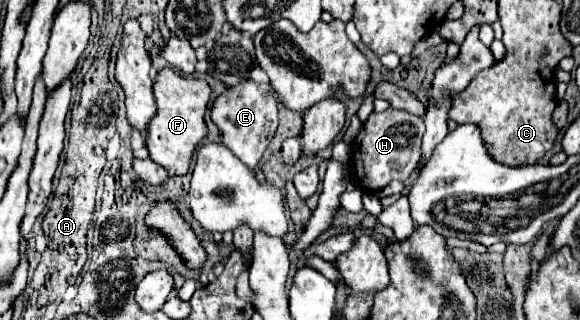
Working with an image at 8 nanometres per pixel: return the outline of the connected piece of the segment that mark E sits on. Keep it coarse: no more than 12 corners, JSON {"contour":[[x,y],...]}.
{"contour":[[251,80],[213,102],[223,144],[253,170],[277,130],[271,86]]}

